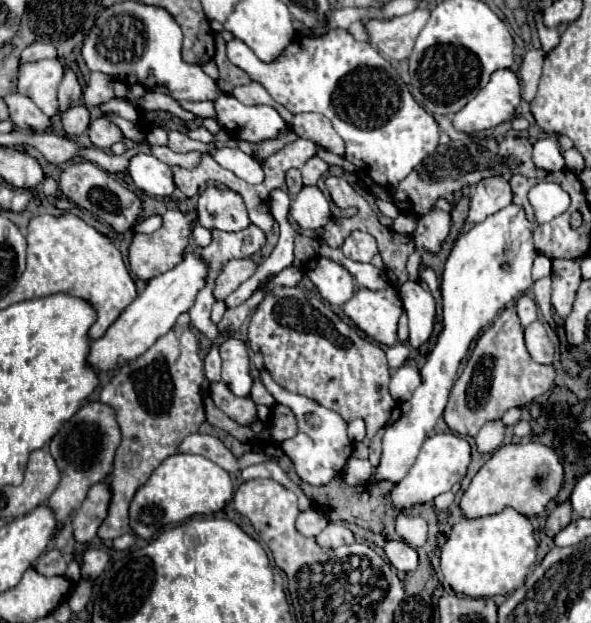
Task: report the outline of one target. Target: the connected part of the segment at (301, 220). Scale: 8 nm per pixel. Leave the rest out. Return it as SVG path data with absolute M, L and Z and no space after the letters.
M303 187L291 203L289 215L305 231L319 231L331 217L329 201L317 187Z

